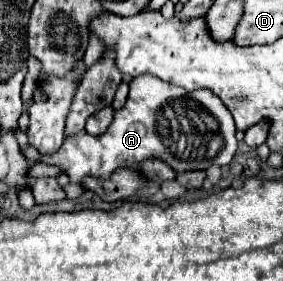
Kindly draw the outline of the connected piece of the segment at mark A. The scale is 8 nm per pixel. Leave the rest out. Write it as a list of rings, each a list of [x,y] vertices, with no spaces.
[[[142,74],[132,78],[130,82],[130,96],[124,104],[124,108],[114,112],[114,120],[110,128],[102,136],[90,136],[86,132],[80,132],[76,136],[70,136],[64,140],[62,148],[52,156],[40,156],[40,162],[44,164],[56,164],[62,166],[70,182],[80,182],[84,176],[110,176],[116,168],[130,168],[146,158],[158,158],[164,160],[168,166],[172,166],[176,172],[188,172],[188,170],[208,170],[210,166],[226,166],[236,154],[236,136],[234,136],[234,120],[222,100],[214,96],[210,90],[194,90],[188,94],[184,88],[162,82],[160,78],[152,74]]]

